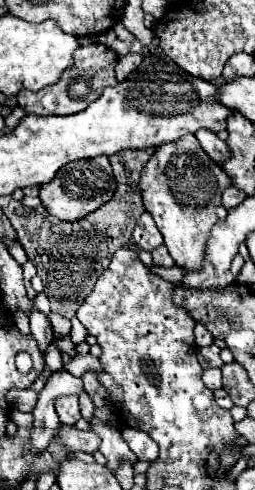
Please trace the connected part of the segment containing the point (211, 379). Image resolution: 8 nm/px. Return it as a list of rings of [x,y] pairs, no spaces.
[[[207,369],[203,371],[203,381],[209,389],[219,389],[221,387],[221,371],[219,369]]]

